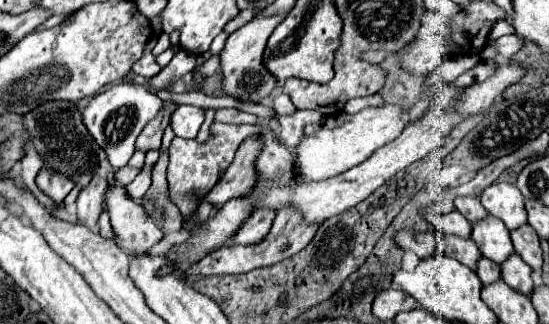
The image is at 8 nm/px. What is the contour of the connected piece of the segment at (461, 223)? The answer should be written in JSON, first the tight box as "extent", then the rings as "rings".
{"extent":[424,208,472,238],"rings":[[[424,208],[424,216],[428,222],[434,224],[434,228],[442,234],[456,234],[456,236],[464,236],[464,238],[470,238],[470,232],[472,232],[472,224],[458,212],[450,212],[450,214],[438,214],[430,208]]]}

